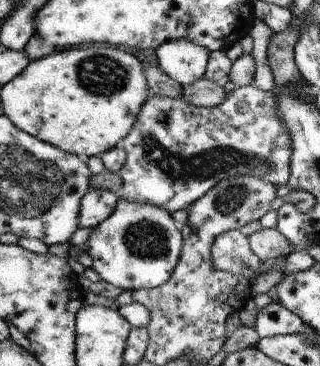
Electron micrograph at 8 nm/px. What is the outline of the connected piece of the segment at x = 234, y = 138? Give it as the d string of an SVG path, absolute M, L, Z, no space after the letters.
M262 20L255 21L255 26L251 29L254 42L251 54L256 64L253 84L244 87L236 86L226 94L223 103L214 107L200 107L191 104L181 95L172 97L157 93L152 93L146 98L134 126L131 127L126 138L121 140L120 146L125 149L126 159L118 172L122 178L120 196L140 203L151 203L166 208L169 212L175 212L181 208L187 209L222 180L235 175L245 177L253 174L255 177L269 180L276 187L289 182L293 154L292 140L278 114L274 92L271 92L276 84L267 60L266 50L272 34L272 30Z

